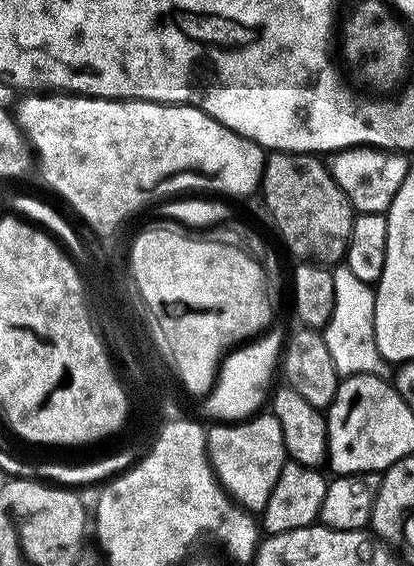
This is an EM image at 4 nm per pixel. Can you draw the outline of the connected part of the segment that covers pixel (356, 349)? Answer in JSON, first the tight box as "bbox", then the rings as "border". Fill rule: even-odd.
{"bbox":[322,264,389,376],"border":[[[339,264],[333,270],[333,316],[322,331],[325,344],[329,348],[329,356],[333,356],[333,364],[340,376],[353,374],[386,375],[389,364],[381,356],[375,339],[375,291],[372,283],[357,280],[353,272],[349,272],[346,264]]]}

